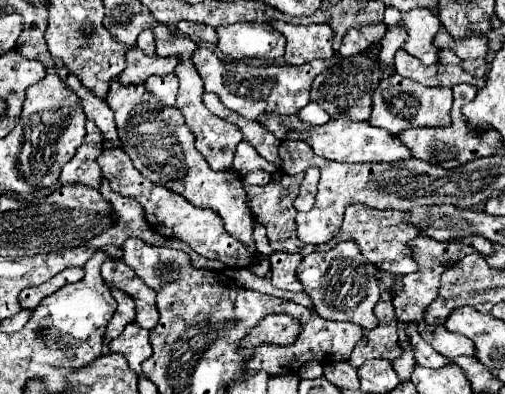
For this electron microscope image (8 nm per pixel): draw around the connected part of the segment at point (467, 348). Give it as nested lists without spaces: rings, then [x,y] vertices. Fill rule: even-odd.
[[[437,324],[437,328],[429,328],[429,332],[425,334],[425,342],[429,342],[441,356],[455,360],[457,356],[473,356],[475,348],[473,342],[461,334],[453,334],[447,328],[443,328],[441,324]]]

